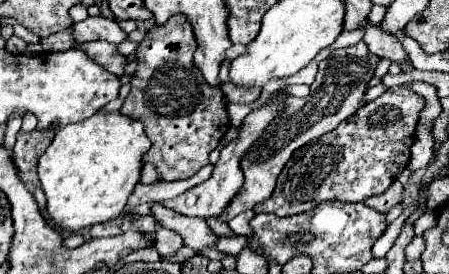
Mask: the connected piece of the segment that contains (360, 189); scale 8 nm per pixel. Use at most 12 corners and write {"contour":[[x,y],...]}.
{"contour":[[389,88],[299,148],[253,212],[383,194],[425,100]]}

